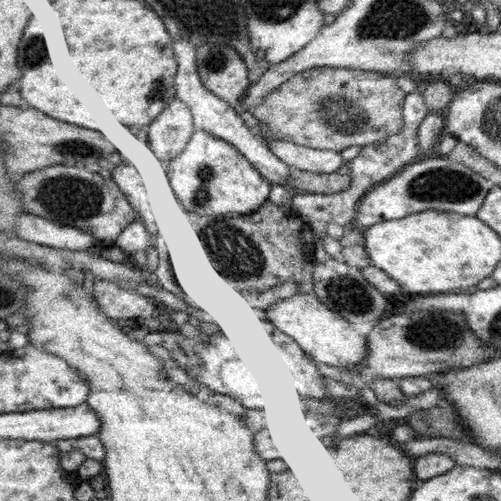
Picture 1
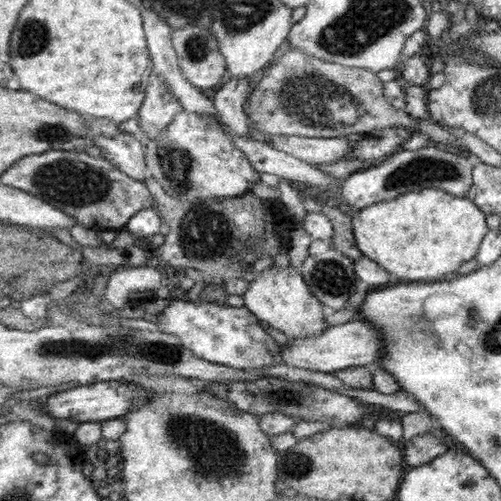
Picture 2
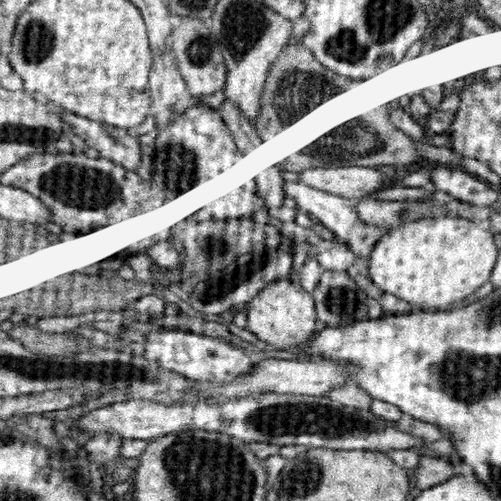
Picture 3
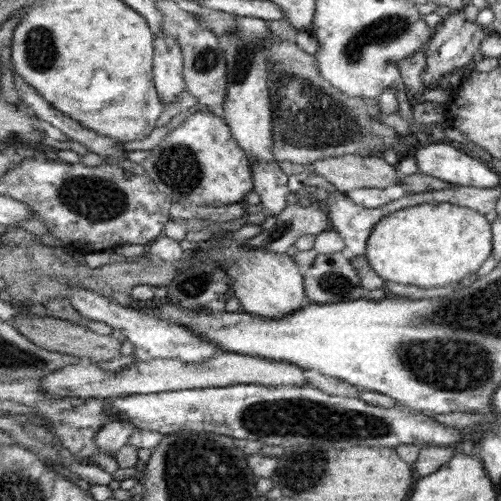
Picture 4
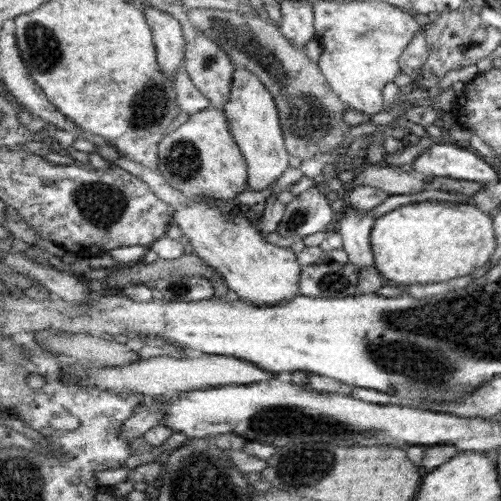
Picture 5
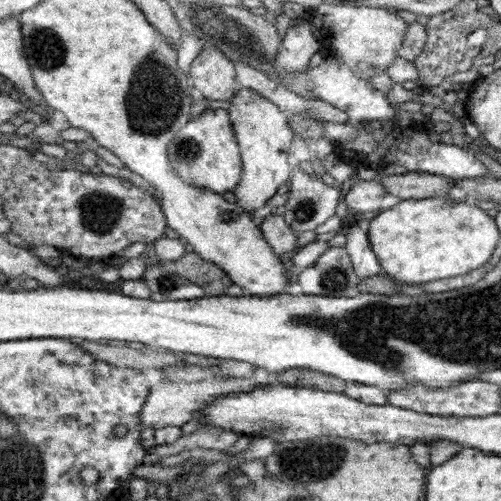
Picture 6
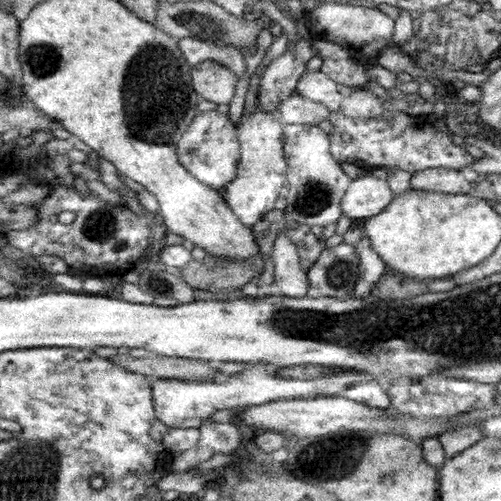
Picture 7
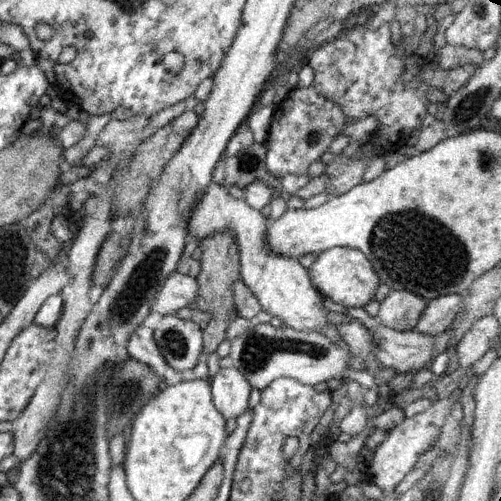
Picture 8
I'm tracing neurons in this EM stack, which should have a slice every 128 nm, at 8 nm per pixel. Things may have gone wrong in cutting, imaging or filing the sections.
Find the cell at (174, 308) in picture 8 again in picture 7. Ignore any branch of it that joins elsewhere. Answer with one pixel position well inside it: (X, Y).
(294, 282)

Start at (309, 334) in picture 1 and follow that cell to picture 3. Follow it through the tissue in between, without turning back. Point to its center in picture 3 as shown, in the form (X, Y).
(284, 318)

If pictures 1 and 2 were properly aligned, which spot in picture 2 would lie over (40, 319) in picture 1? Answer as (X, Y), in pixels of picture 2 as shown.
(53, 296)

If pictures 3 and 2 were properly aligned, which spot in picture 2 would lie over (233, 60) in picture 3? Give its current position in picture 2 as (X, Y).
(228, 55)

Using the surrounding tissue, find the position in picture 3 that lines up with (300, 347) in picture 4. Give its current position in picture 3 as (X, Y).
(305, 357)

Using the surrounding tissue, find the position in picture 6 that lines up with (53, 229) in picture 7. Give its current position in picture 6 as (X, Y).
(52, 221)

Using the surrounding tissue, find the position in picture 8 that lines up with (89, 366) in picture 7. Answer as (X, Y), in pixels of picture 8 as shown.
(194, 71)

